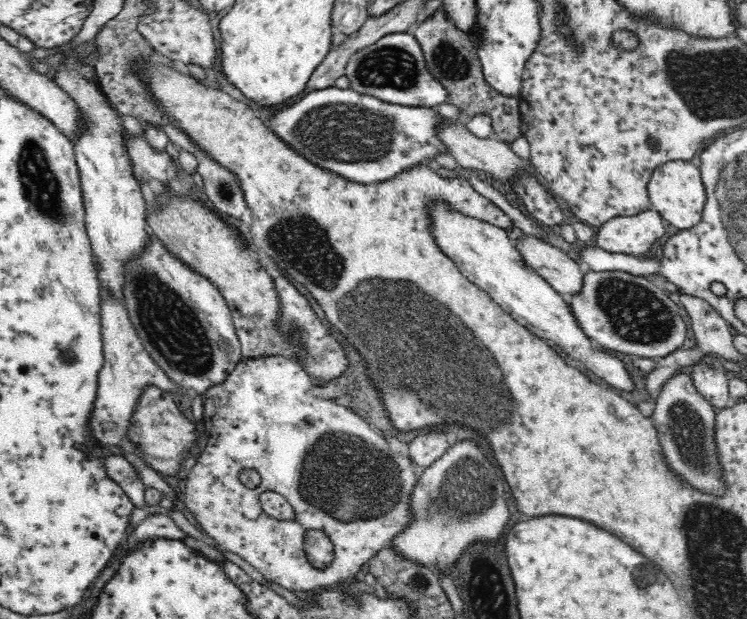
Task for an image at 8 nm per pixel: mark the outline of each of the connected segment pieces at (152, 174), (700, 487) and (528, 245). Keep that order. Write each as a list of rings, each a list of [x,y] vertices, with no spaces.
[[[128,136],[127,150],[134,164],[134,173],[139,180],[156,179],[162,184],[168,185],[170,178],[166,175],[166,166],[174,163],[172,158],[165,152],[152,151],[146,143],[146,138],[132,139]]]
[[[683,373],[672,376],[666,384],[663,384],[659,395],[656,397],[651,419],[658,431],[659,445],[666,464],[692,490],[722,498],[728,490],[728,485],[726,485],[726,475],[722,473],[724,472],[724,465],[720,461],[718,447],[716,447],[716,437],[714,437],[716,417],[714,407],[697,391],[692,378]]]
[[[525,234],[525,239],[514,245],[518,247],[522,257],[528,266],[534,268],[539,276],[542,276],[554,290],[565,297],[576,296],[582,292],[583,279],[585,269],[572,253],[564,253],[560,249],[554,247],[548,242],[542,242],[539,238],[534,238],[529,234]]]

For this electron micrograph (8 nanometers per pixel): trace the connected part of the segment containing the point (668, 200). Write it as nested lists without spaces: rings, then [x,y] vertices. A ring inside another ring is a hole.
[[[671,161],[658,166],[647,184],[647,193],[654,211],[658,212],[670,226],[688,230],[701,220],[706,194],[700,170],[688,161]]]

